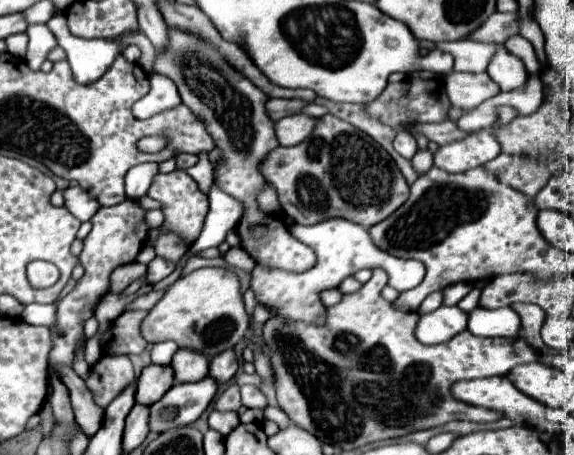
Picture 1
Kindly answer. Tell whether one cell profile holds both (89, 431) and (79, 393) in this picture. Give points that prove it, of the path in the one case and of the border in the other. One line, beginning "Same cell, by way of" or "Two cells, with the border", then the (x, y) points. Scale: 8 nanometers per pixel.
Same cell, by way of (88, 412)

